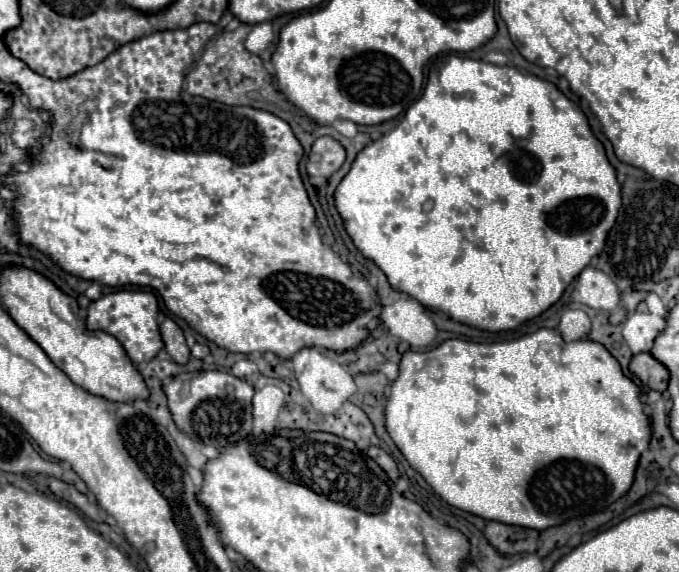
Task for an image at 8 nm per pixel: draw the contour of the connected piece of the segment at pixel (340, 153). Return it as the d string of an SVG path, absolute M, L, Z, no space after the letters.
M318 137L308 155L306 171L308 175L320 175L328 179L332 173L340 169L344 159L346 151L334 137Z

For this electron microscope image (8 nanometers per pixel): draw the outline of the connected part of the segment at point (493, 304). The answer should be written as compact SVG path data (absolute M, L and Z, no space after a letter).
M444 55L432 63L422 97L408 107L402 121L388 135L382 135L358 151L350 171L334 191L334 205L344 219L350 239L366 259L372 259L384 271L392 289L414 297L424 307L446 313L458 323L492 333L516 329L520 323L538 317L562 297L574 277L578 277L590 259L602 251L606 235L618 217L620 203L620 185L616 181L616 171L606 157L604 145L592 135L582 109L554 83L534 75L522 75L518 69L508 65L500 67L456 55Z

